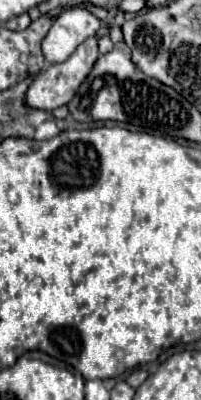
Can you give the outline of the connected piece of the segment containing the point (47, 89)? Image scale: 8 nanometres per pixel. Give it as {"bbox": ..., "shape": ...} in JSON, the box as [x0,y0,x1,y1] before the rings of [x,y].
{"bbox":[25,37,99,111],"shape":[[[89,37],[87,41],[83,41],[75,53],[63,61],[63,63],[53,63],[43,75],[35,77],[35,81],[31,83],[29,91],[27,91],[27,97],[25,97],[25,103],[29,107],[35,107],[35,109],[43,109],[43,111],[53,111],[61,105],[67,105],[73,95],[77,93],[77,87],[85,81],[85,75],[89,75],[89,71],[93,69],[93,63],[99,59],[99,47],[97,47],[97,37]]]}

